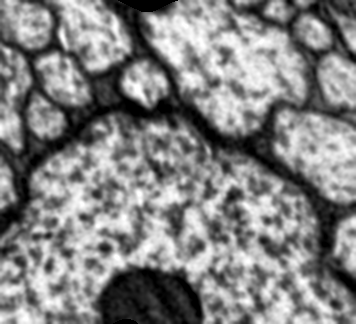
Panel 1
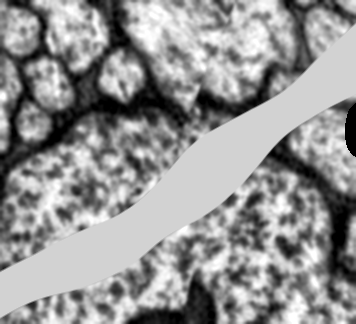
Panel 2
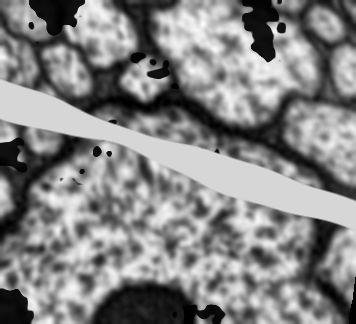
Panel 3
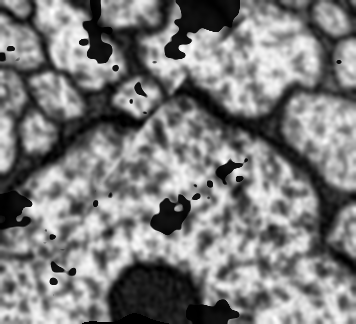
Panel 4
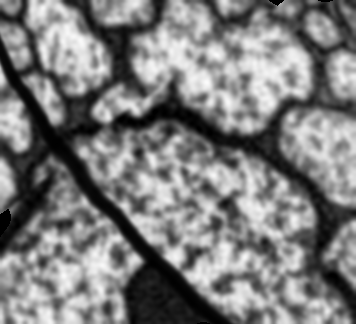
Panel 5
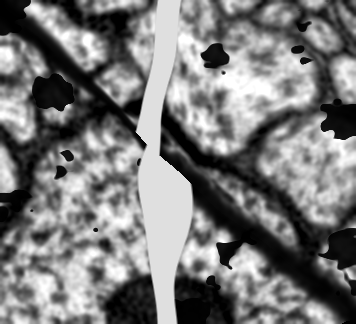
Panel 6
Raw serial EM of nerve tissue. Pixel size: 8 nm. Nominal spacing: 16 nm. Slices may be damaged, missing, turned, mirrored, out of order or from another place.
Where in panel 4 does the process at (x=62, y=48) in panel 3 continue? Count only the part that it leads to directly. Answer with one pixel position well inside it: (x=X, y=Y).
(x=54, y=93)

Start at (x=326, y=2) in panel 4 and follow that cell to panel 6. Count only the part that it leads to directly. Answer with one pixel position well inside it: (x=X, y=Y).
(x=322, y=36)

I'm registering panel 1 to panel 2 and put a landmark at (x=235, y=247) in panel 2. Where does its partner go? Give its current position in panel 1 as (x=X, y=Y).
(x=218, y=245)

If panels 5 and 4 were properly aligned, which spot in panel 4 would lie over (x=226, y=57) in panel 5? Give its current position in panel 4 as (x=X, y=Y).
(x=234, y=47)

